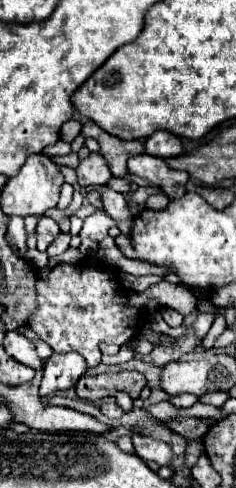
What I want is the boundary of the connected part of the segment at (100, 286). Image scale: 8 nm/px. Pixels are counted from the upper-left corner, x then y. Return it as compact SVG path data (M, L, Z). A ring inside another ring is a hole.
M94 256L84 258L76 264L58 264L46 280L36 282L38 290L38 310L30 316L28 326L52 346L54 352L68 352L76 350L80 352L88 366L94 368L100 364L100 344L126 344L130 338L134 338L146 318L146 302L152 298L162 308L172 308L180 312L182 316L188 316L196 310L198 298L180 284L170 282L158 282L150 288L146 288L142 294L128 294L118 296L116 284L112 282L112 274L106 270L100 270L100 260Z

